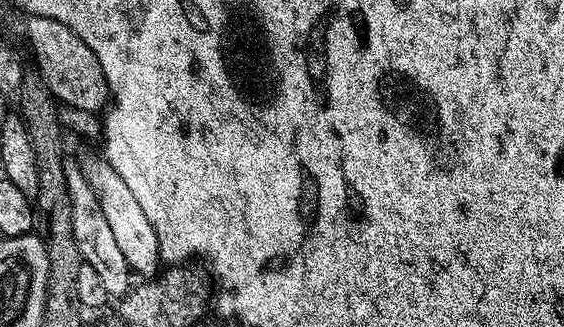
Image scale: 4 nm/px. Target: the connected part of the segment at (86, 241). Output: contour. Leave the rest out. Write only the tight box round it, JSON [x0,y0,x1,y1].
[66,163,133,298]

